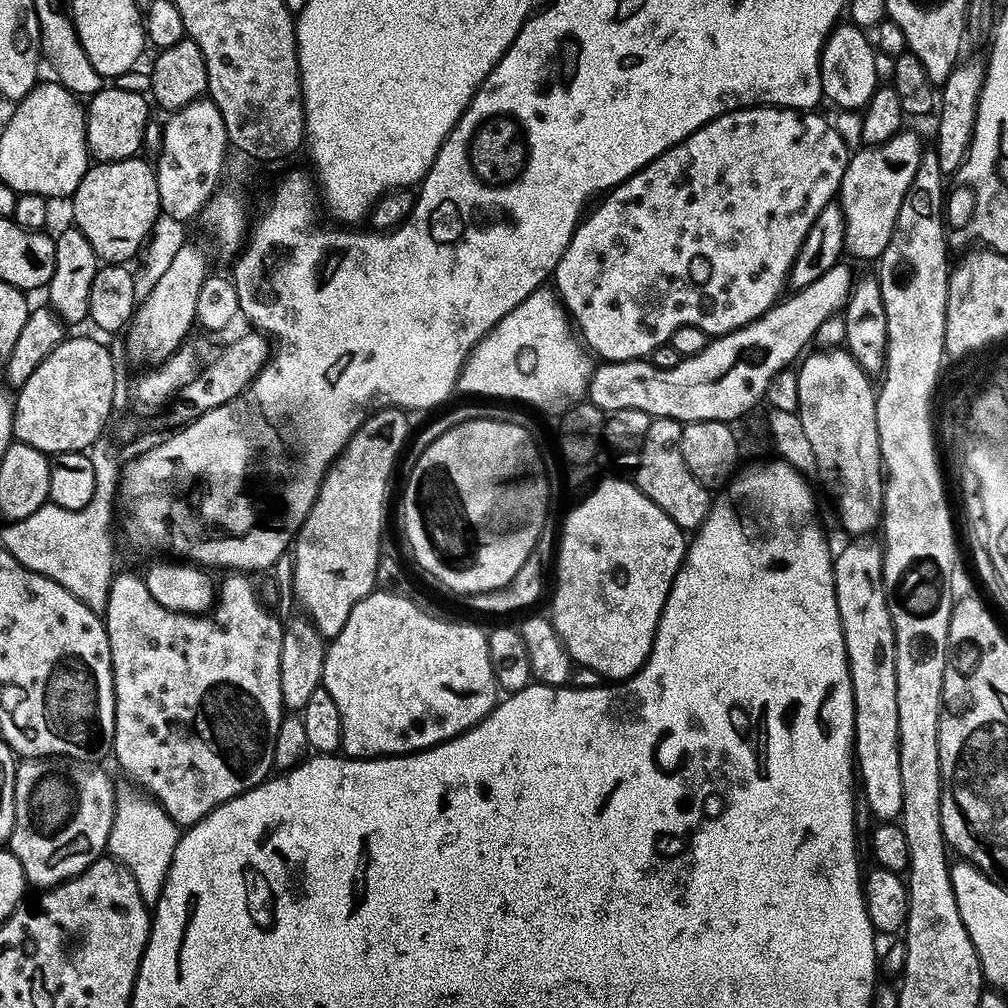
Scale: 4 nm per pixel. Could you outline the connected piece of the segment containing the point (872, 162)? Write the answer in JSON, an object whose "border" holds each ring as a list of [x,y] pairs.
{"border":[[[903,130],[884,145],[865,147],[861,151],[849,159],[838,203],[844,209],[847,255],[876,262],[883,256],[886,246],[890,246],[890,238],[894,238],[898,214],[902,214],[902,202],[906,202],[910,186],[914,186],[926,145],[914,133]]]}

